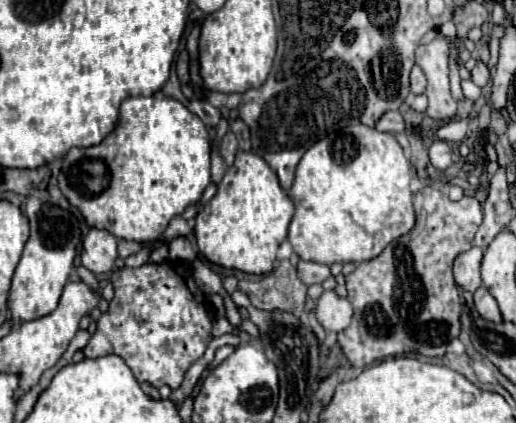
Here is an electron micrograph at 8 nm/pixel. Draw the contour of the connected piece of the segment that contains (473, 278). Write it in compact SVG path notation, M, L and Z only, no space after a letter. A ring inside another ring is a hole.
M472 247L466 253L460 253L454 261L454 279L460 287L464 287L466 291L474 293L480 285L480 263L482 263L484 251L480 247Z

